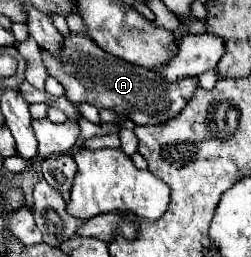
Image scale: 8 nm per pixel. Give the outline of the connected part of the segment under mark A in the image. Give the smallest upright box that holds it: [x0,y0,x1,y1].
[40,33,198,125]

